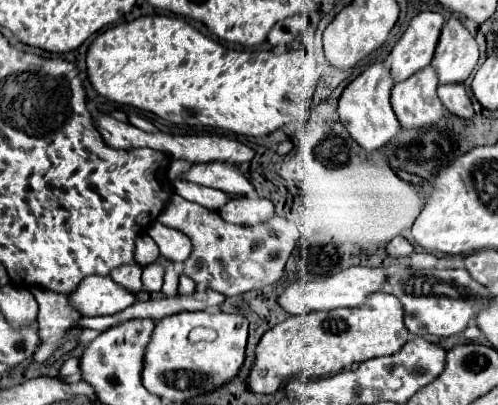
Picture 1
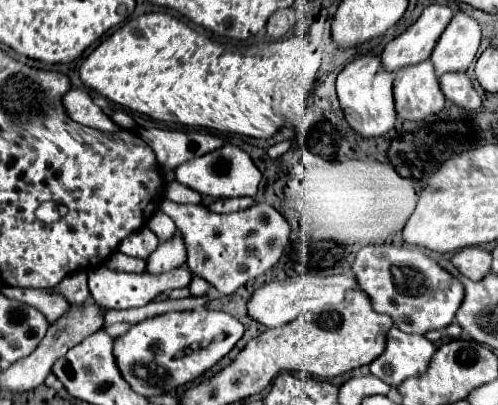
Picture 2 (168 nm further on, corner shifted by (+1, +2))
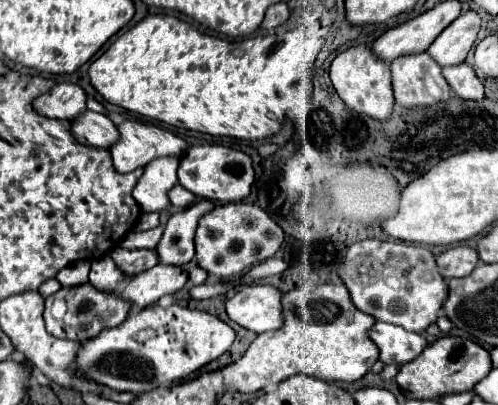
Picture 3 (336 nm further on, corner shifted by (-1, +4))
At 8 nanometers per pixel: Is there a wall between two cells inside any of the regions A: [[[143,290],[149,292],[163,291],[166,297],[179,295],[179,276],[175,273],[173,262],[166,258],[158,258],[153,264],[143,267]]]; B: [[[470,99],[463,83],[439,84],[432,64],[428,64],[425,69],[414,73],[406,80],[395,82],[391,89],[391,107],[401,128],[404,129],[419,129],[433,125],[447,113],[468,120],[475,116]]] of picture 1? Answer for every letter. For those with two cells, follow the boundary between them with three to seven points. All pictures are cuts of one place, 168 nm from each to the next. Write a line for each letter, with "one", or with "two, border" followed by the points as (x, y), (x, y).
A: two, border (156, 262), (159, 262), (164, 267), (162, 290)
B: two, border (439, 84), (436, 87), (436, 94), (443, 104), (446, 113)

